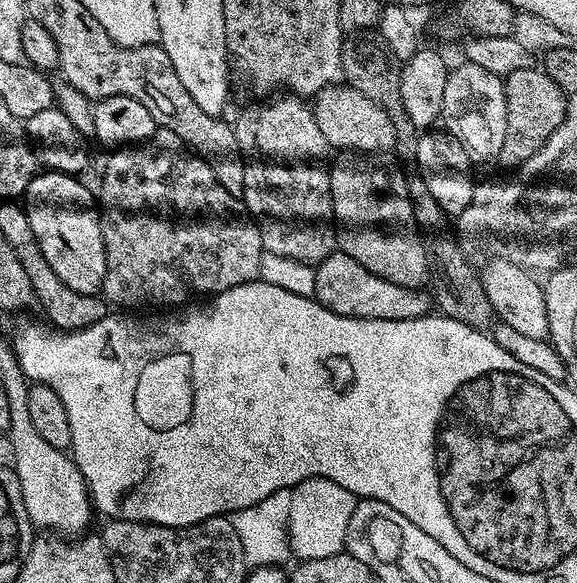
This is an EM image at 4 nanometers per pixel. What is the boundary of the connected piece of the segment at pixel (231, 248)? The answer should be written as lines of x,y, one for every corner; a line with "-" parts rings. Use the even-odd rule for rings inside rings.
164,130
157,131
154,134
152,140
144,141
136,146
121,146
116,150
110,151
113,152
109,157
105,160
105,177
101,180
101,196
99,192
99,215
101,218
101,233
103,234
103,242
105,243
105,287
103,289
103,296
106,301
110,305
116,306
116,304
122,304
122,309
125,310
137,310
137,307
140,304
169,304
165,306
181,306
186,303
185,300
189,296
189,292
209,292
205,294
216,294
218,292
226,292
227,290
231,290
235,286
243,286
244,284
251,284
254,280
259,277
259,266
261,265
261,232
257,229
257,221
252,219
242,201
238,199
236,196
232,196
228,192
227,189
223,187
223,185
219,182
219,178
215,178
215,174
211,170
211,166
209,163
200,156
197,155
196,152
190,150
185,143
181,141
173,132
167,132

